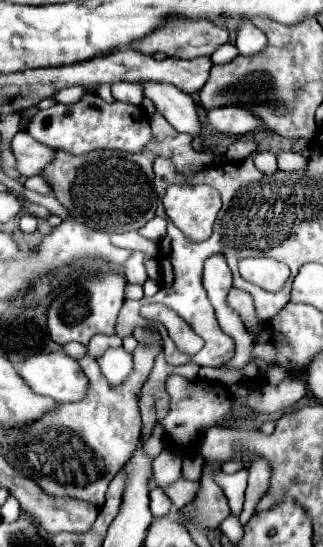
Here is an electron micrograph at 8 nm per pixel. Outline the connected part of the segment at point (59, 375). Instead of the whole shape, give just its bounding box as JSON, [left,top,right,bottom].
[18,352,88,402]

